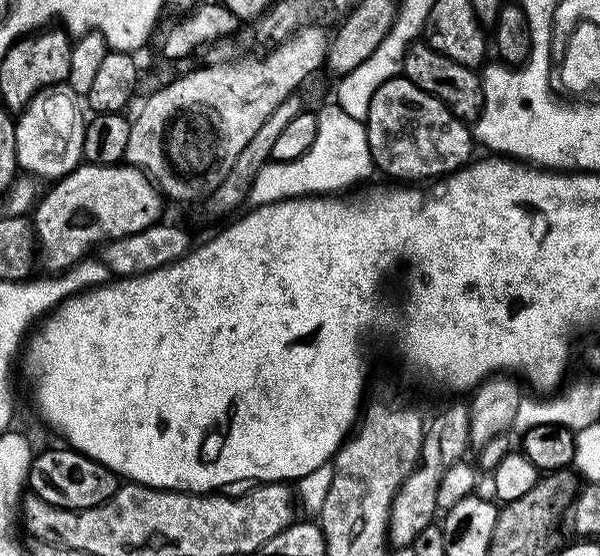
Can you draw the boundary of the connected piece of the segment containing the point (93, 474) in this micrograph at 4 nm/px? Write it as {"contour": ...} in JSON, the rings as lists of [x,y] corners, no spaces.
{"contour":[[[62,449],[43,450],[40,454],[38,451],[34,455],[29,486],[38,498],[61,508],[84,510],[109,500],[109,496],[113,496],[113,492],[119,489],[120,479],[109,468],[77,450]]]}

